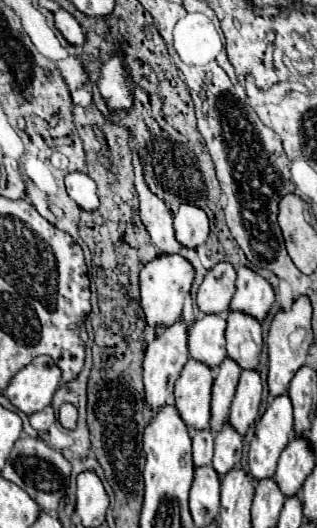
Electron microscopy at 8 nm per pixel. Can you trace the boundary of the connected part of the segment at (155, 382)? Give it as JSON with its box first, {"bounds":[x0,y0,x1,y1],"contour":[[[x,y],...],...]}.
{"bounds":[143,320,189,412],"contour":[[[183,320],[175,322],[173,326],[165,328],[149,346],[145,352],[145,362],[143,362],[143,370],[145,370],[145,404],[157,412],[161,410],[165,404],[171,402],[173,396],[173,384],[177,380],[177,376],[181,374],[181,368],[187,364],[189,360],[189,350],[187,350],[187,326]]]}

